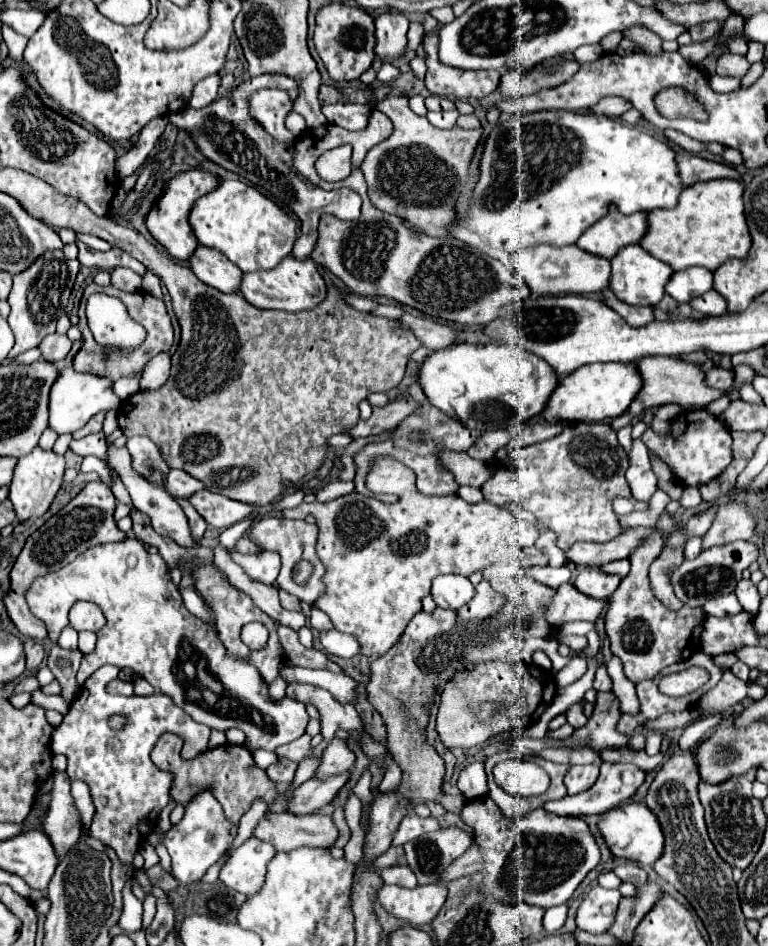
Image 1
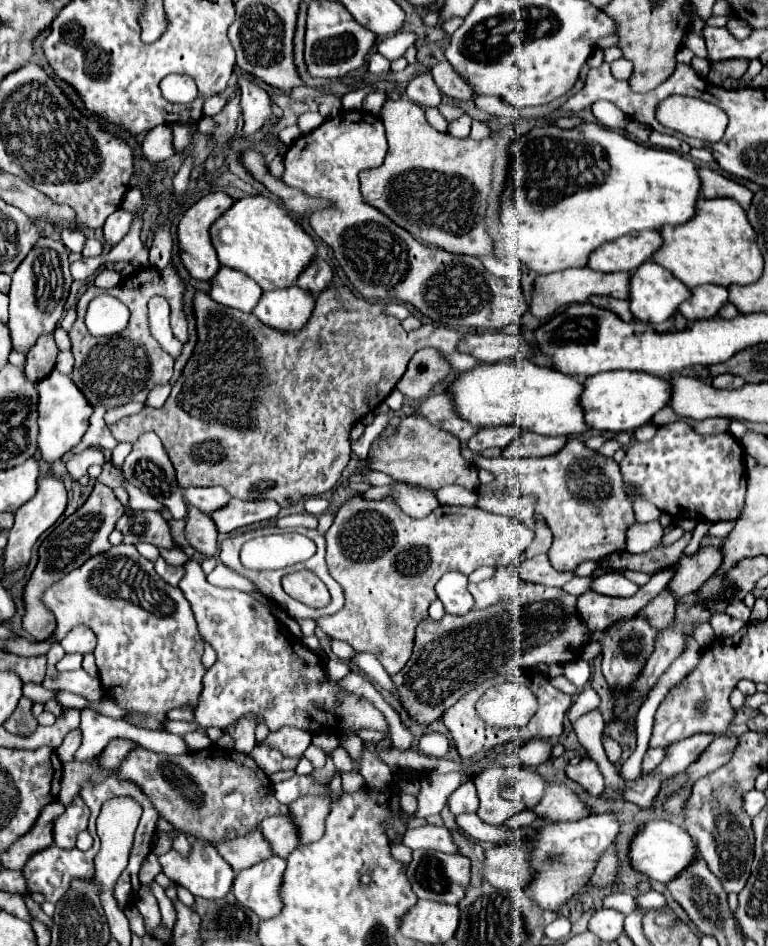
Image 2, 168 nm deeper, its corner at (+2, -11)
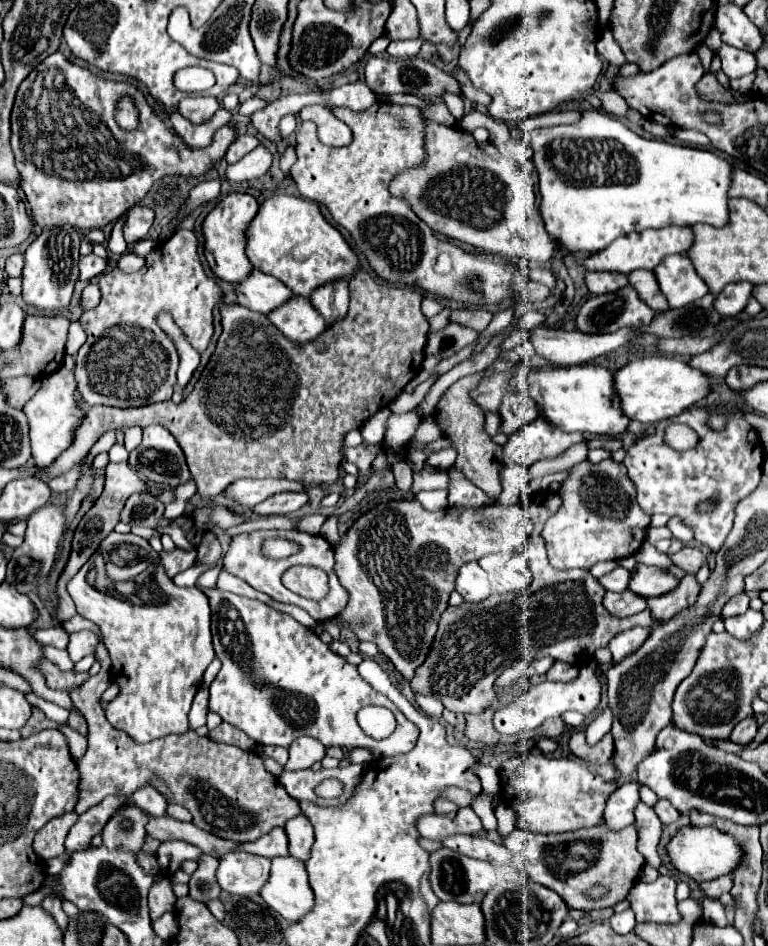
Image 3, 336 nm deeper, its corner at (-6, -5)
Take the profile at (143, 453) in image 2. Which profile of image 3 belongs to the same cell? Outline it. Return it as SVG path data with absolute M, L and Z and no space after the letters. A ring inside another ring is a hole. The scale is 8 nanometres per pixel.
M162 425L144 427L142 443L130 451L128 463L144 479L168 487L178 487L190 477L184 451Z

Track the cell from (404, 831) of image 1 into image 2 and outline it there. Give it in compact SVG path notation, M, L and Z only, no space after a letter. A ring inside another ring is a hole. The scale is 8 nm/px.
M434 825L408 829L402 839L402 845L410 849L434 849L442 853L456 853L456 845L452 843L450 831L446 827L434 827Z

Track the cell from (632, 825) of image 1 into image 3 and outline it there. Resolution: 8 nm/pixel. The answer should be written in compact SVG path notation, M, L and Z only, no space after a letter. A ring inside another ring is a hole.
M692 825L678 831L678 835L668 843L668 853L674 867L680 873L696 879L698 883L712 881L714 877L722 875L732 875L732 871L740 867L744 857L742 845L728 833L722 833L716 827L692 827Z

